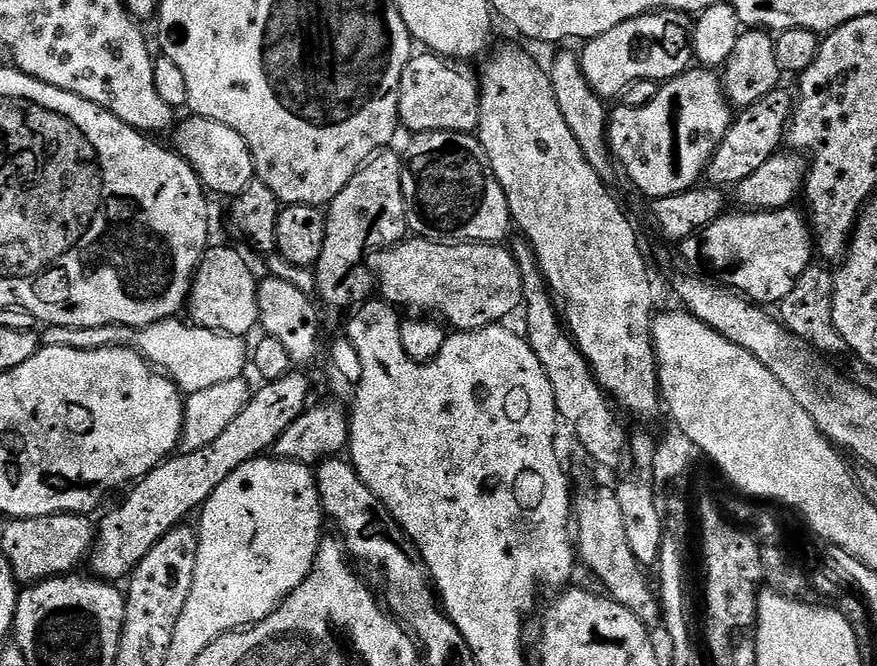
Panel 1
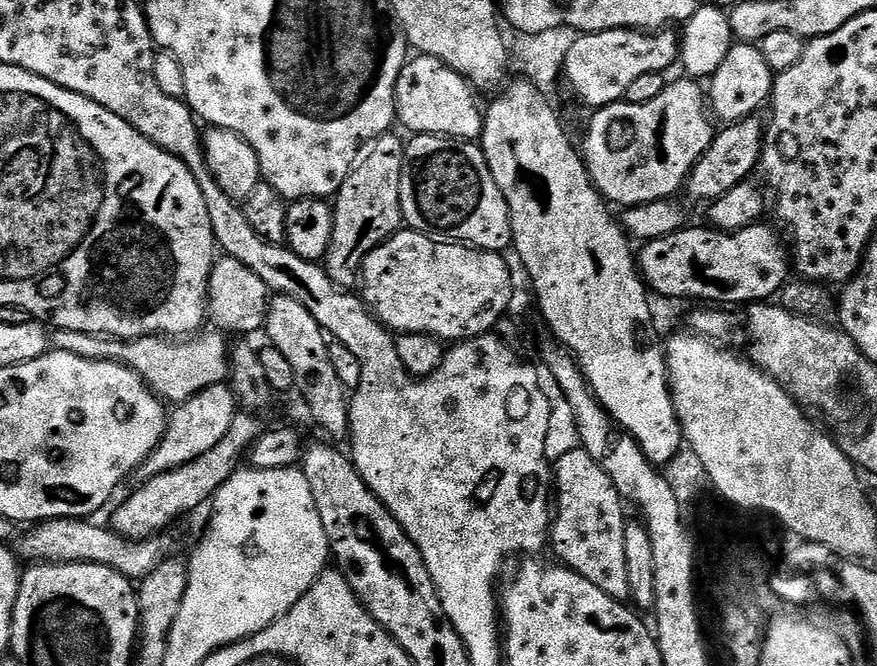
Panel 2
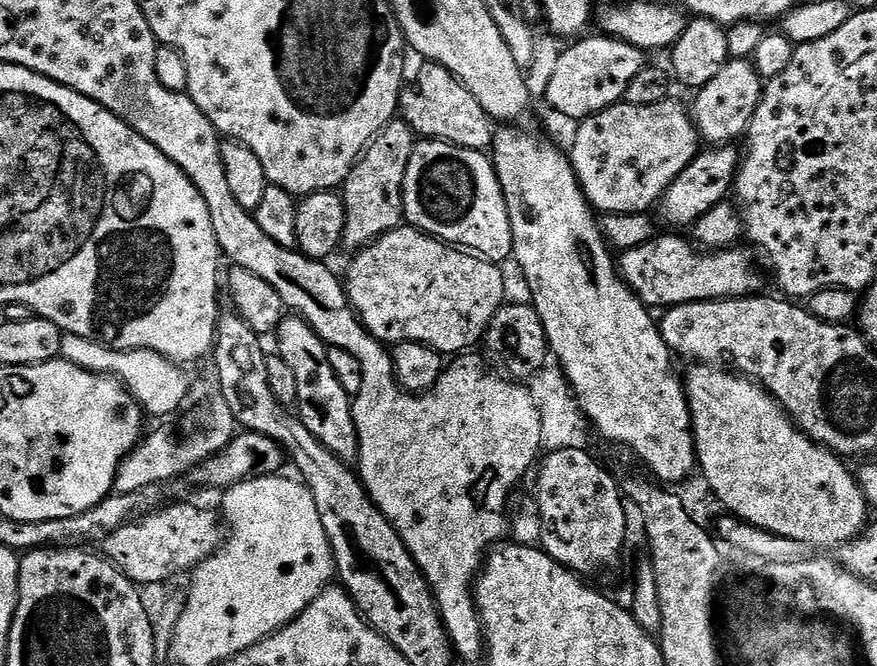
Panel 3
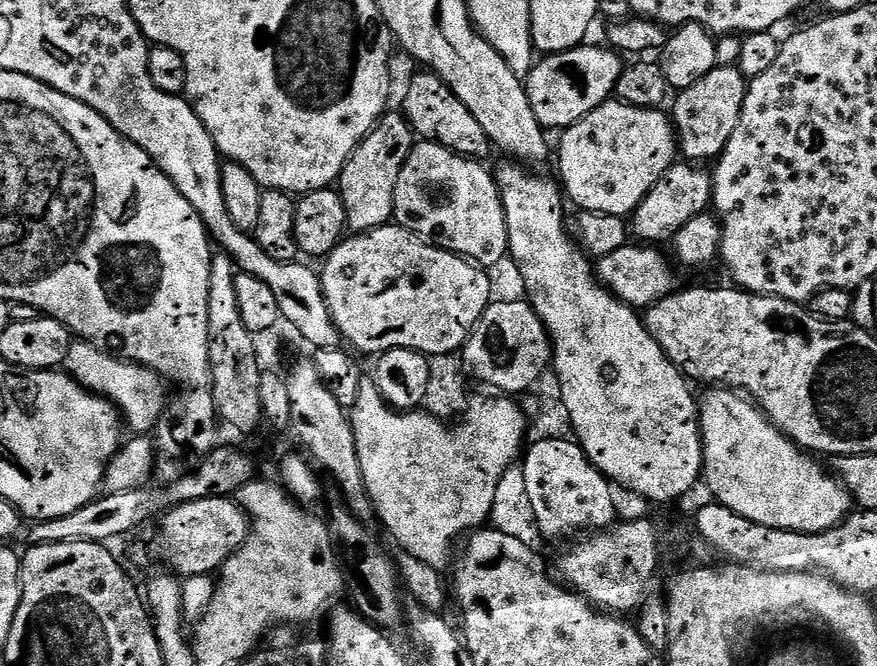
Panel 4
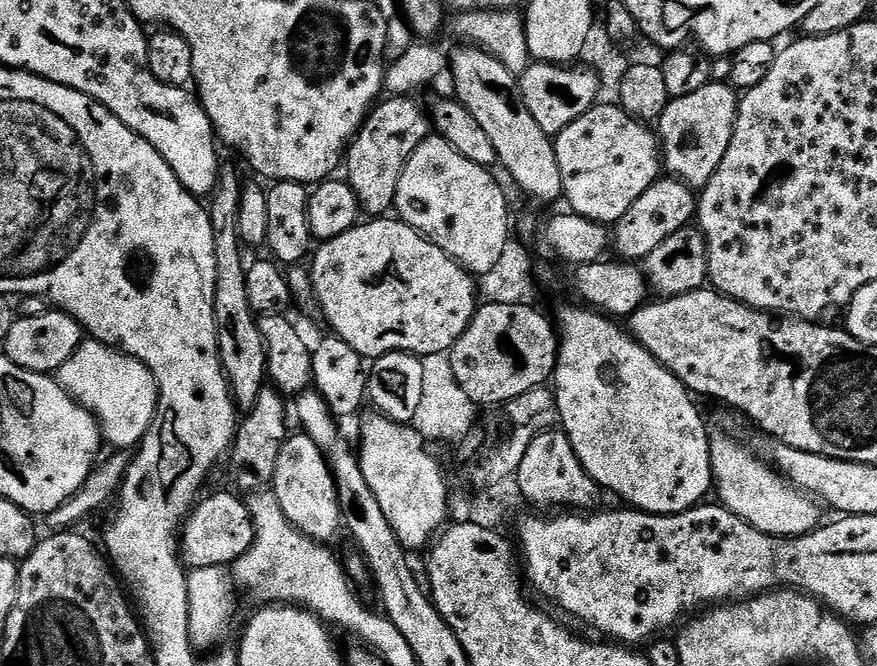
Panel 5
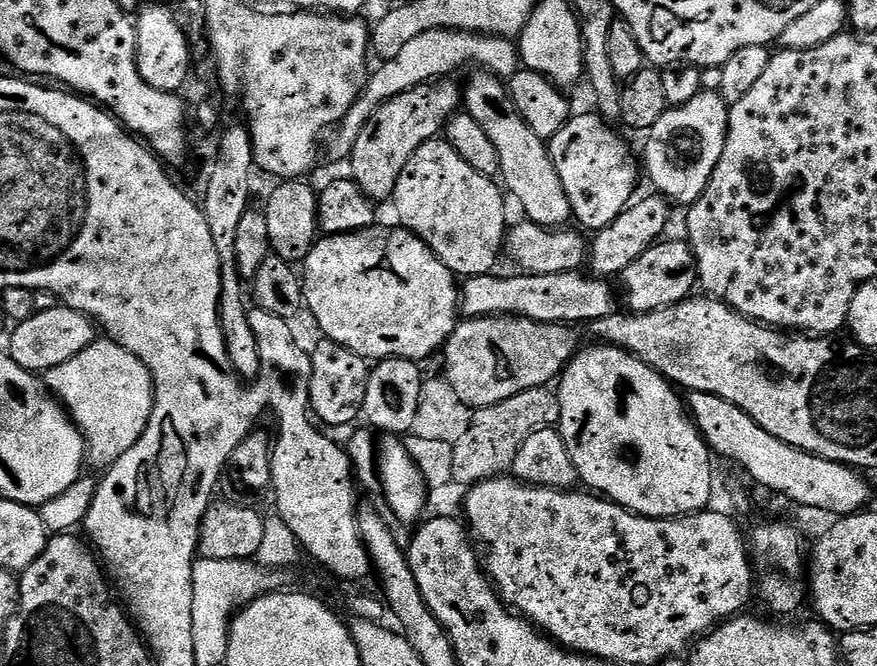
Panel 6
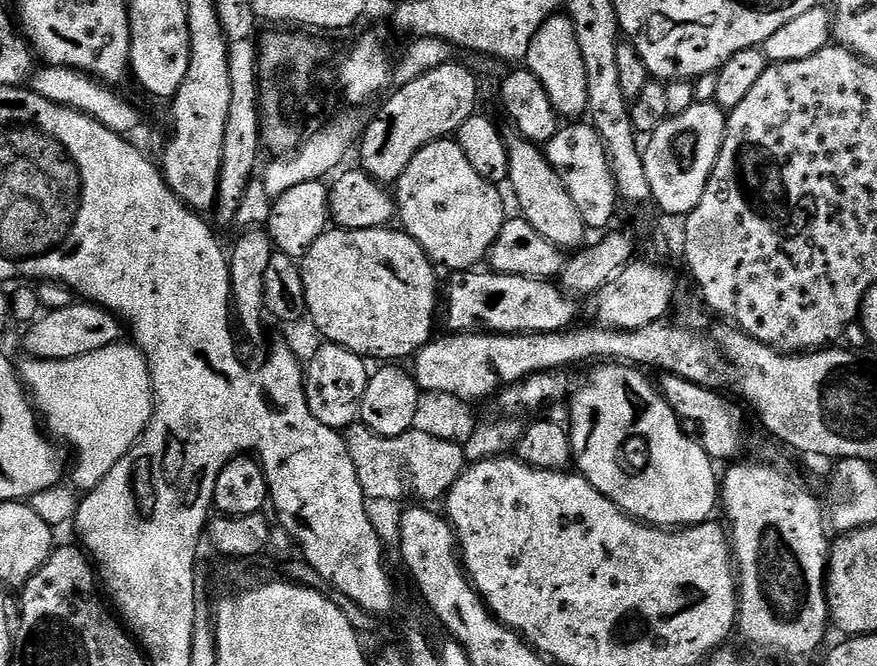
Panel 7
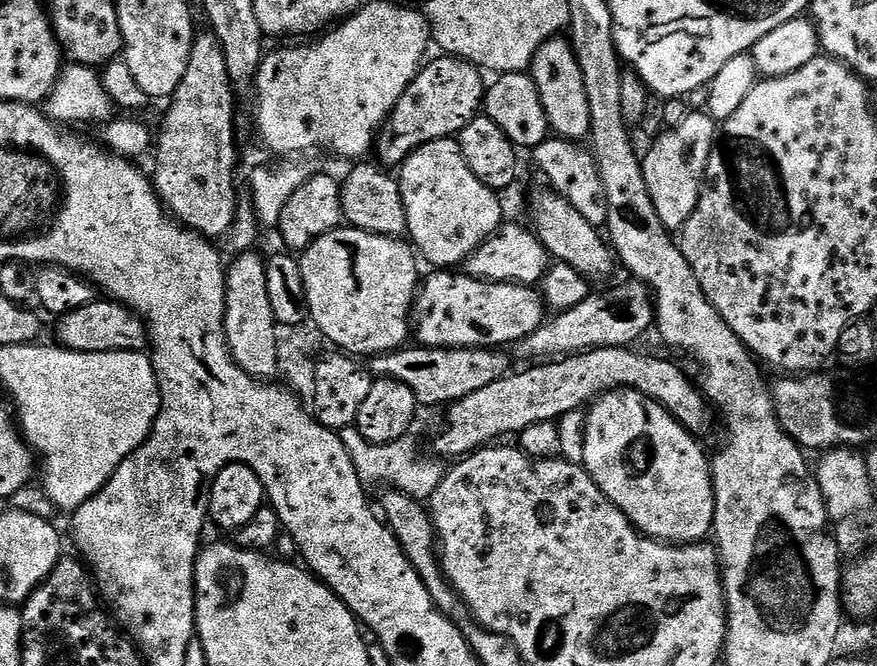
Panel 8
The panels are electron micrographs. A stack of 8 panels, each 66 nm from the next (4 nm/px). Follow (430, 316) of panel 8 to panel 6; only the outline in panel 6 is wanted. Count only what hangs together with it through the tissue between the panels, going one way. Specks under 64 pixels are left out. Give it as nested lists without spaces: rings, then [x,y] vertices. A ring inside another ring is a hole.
[[[583,271],[563,272],[562,274],[515,274],[500,277],[500,274],[487,276],[469,276],[462,284],[462,312],[465,317],[474,316],[525,316],[543,324],[566,324],[569,326],[587,326],[593,320],[601,320],[618,311],[616,292],[607,279]]]

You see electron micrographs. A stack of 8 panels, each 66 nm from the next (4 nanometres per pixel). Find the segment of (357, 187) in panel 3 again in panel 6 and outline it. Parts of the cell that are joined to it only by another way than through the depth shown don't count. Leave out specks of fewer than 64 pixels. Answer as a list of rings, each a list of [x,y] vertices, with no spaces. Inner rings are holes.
[[[441,78],[431,84],[406,90],[398,94],[398,98],[390,98],[390,102],[382,105],[370,118],[370,122],[366,122],[362,134],[358,134],[358,142],[354,142],[354,150],[350,157],[350,165],[352,164],[350,176],[368,195],[369,200],[391,201],[394,190],[398,186],[398,178],[402,178],[402,170],[406,170],[406,162],[414,158],[414,150],[418,150],[418,146],[426,142],[437,139],[445,131],[449,118],[456,115],[462,104],[461,85],[459,83],[456,85],[454,81],[455,79],[452,78]]]

